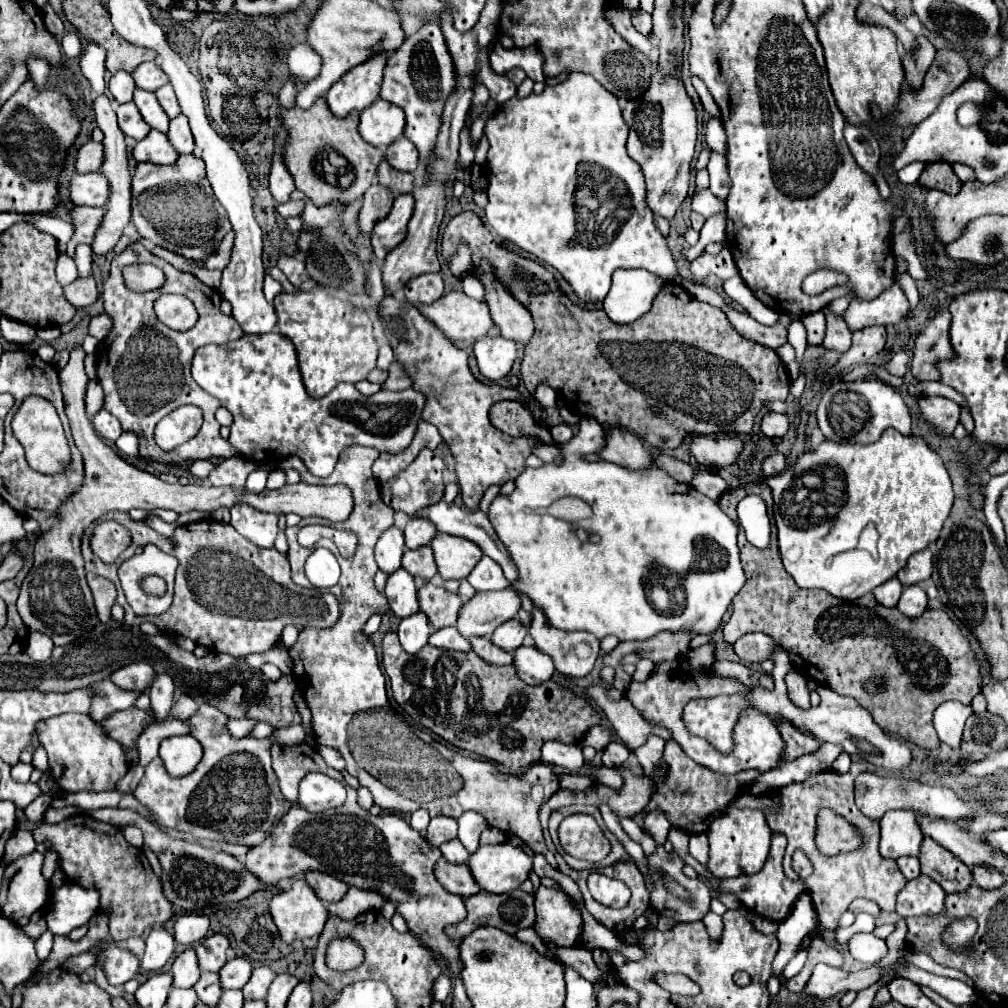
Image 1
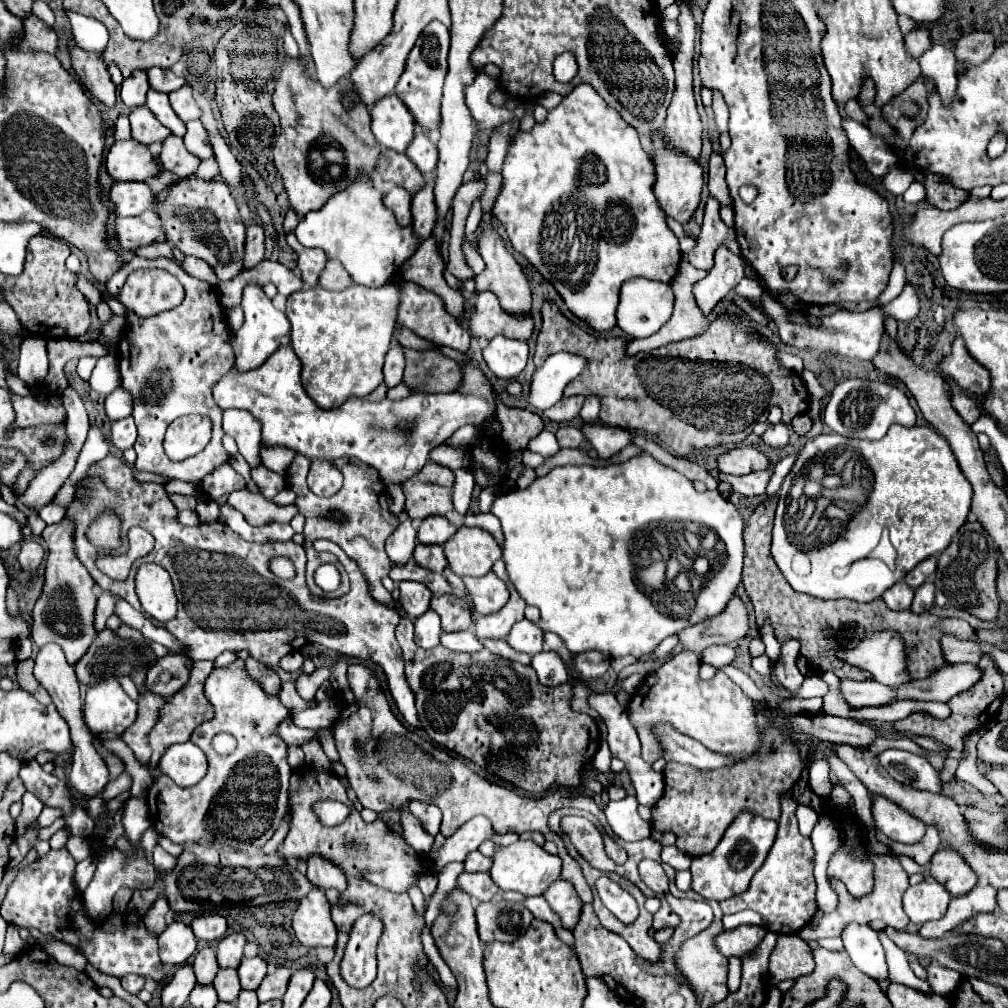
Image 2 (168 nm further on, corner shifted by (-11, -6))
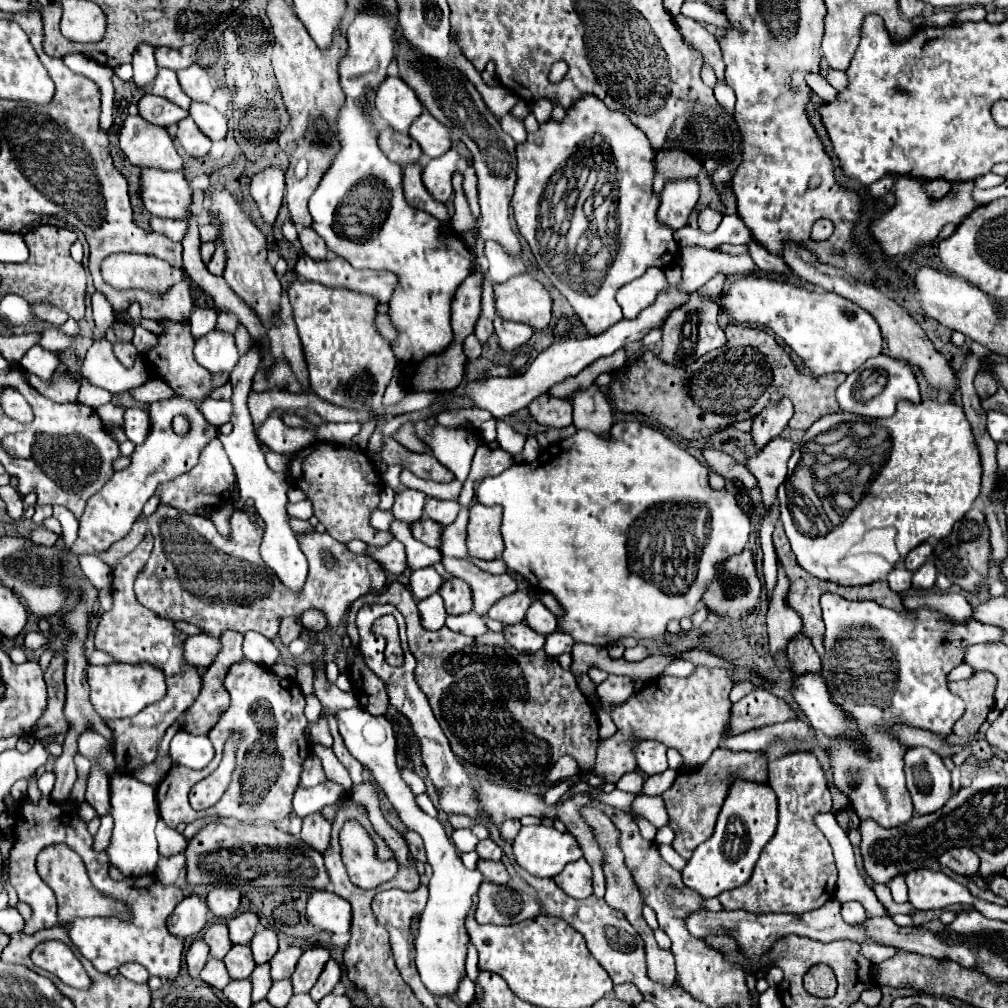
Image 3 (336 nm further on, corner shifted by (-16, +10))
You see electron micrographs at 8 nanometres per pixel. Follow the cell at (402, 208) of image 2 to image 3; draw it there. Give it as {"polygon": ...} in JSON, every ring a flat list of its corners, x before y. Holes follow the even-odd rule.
{"polygon":[[408,164,404,168,404,196,406,196,408,204,430,212,432,216,436,216,442,222,450,222,450,214,448,214,446,206,442,202,434,200,430,196,430,192,426,190,426,186,422,182,422,166,420,164]]}

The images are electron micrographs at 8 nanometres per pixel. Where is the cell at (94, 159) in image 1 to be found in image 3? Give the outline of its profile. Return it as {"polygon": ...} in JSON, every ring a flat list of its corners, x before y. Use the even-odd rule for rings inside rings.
{"polygon":[[142,116,126,118,120,130,120,148,134,166,182,170,182,158,166,128,154,126]]}

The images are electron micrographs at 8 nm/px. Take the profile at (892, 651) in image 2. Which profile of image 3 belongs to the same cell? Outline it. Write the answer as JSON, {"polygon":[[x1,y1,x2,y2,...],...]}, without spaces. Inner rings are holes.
{"polygon":[[824,594,824,596,820,598,820,604,822,604,822,610,824,610,824,626,826,626,826,632,824,632,824,656,822,656,822,670,820,670,820,674,822,674,824,682,826,682,826,688,828,688,828,692,830,692,832,702,834,702,840,710,844,710,844,712,856,722,858,732,860,732,860,738,864,738,866,744,868,744,868,748,864,748,864,746,858,746,858,744,854,742,854,738,846,738,846,736,830,738,830,742,828,742,828,758,830,758,830,770,832,770,834,786,836,786,842,794,846,794,846,798,848,798,852,810,858,814,860,820,874,820,874,822,878,822,882,828,896,828,896,824,908,822,908,820,914,816,914,812,912,812,912,800,910,800,910,792,908,792,908,788,906,788,906,776,904,776,904,754,908,752,908,746,900,744,900,742,892,736,890,726,894,726,894,724,908,724,908,726,912,726,912,728,928,730,928,732,940,736,942,740,946,740,946,738,952,734,952,726,954,726,954,724,962,718,962,714,964,714,964,702,948,690,948,674,950,674,950,670,956,668,958,664,962,664,964,654,966,654,966,650,968,650,972,644,978,644,978,642,996,642,996,640,1000,640,1000,638,1004,636,1004,630,992,628,990,624,980,624,980,622,976,622,976,620,958,622,958,620,952,620,950,616,946,616,946,614,942,614,942,612,938,612,938,610,924,608,924,606,920,606,920,608,916,608,916,610,910,610,910,612,906,612,906,610,900,610,900,612,898,612,898,610,880,606,880,604,872,602,872,600,846,600,846,598,838,596,838,594]]}

